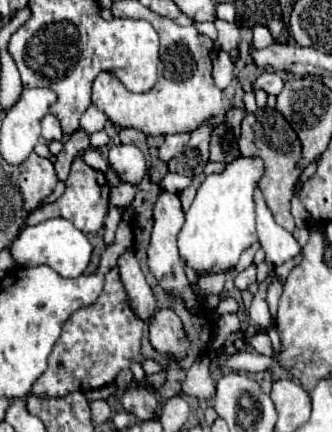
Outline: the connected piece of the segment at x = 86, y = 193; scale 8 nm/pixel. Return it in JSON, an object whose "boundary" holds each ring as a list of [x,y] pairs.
{"boundary":[[[78,155],[74,159],[72,171],[70,171],[70,175],[66,179],[66,191],[64,191],[64,195],[58,201],[32,211],[30,217],[28,217],[28,221],[26,221],[26,225],[38,225],[38,223],[42,223],[46,219],[64,217],[64,219],[72,221],[84,233],[98,233],[104,227],[104,217],[108,213],[108,193],[110,193],[110,185],[106,181],[104,173],[88,167],[82,161],[82,157]]]}

